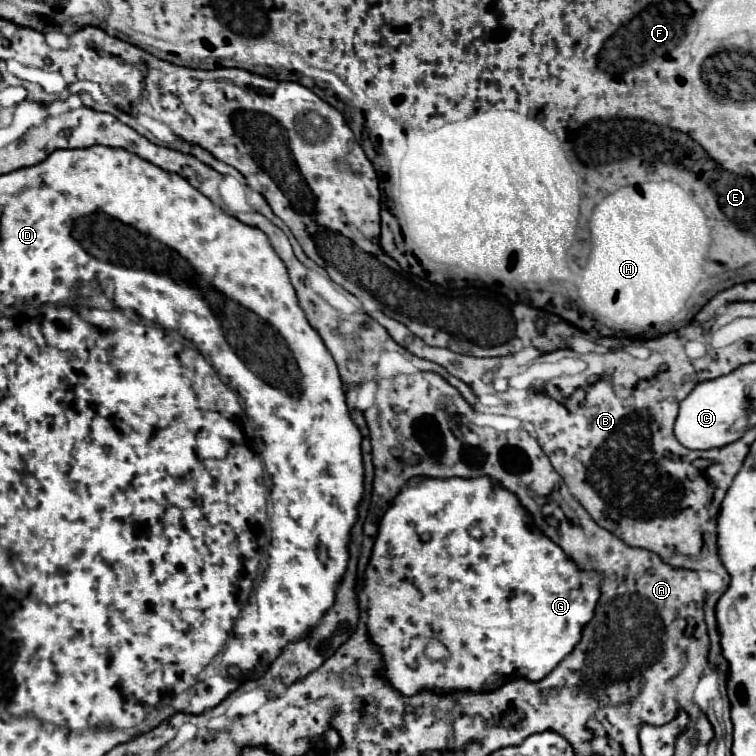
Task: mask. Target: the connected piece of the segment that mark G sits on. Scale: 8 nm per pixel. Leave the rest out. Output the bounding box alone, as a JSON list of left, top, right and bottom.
[366,477,600,695]

